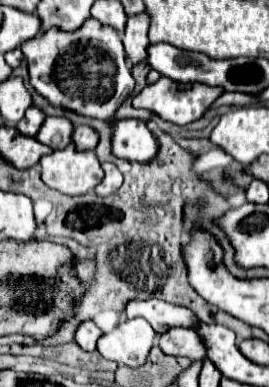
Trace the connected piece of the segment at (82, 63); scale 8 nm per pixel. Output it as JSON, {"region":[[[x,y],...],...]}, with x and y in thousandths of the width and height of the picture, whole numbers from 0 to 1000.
{"region":[[[331,47],[301,78],[271,88],[227,88],[227,78],[175,78],[145,98],[123,98],[78,119],[100,171],[108,171],[108,196],[115,196],[115,222],[190,269],[219,274],[234,284],[286,289],[301,300],[338,300],[338,305],[383,305],[413,310],[428,305],[428,238],[494,238],[502,207],[487,196],[487,181],[465,160],[465,134],[457,114],[442,103],[442,88],[428,78],[405,78],[405,67],[375,67],[353,47]]]}

